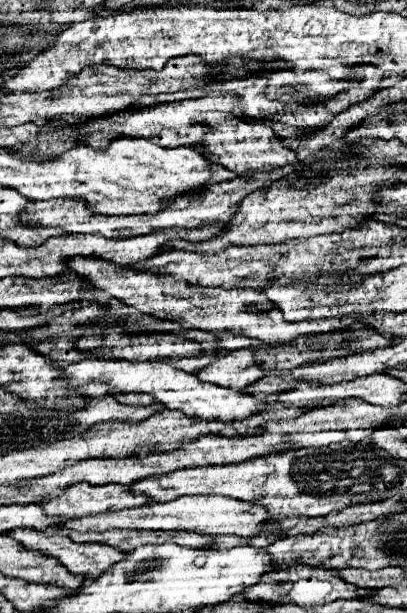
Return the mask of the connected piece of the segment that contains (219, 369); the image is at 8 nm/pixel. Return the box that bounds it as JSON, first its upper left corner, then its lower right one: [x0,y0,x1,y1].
[197,348,263,390]

